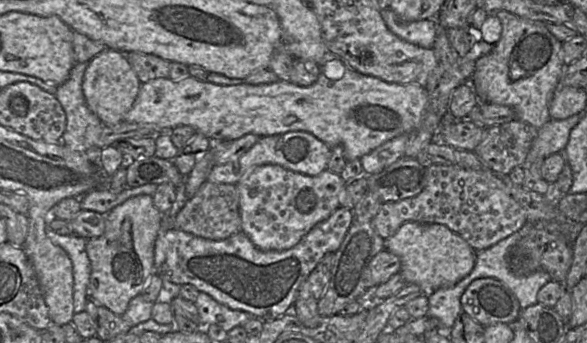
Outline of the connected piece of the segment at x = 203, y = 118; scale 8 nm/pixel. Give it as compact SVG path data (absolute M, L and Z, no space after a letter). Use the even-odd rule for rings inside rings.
M327 51L319 63L317 80L307 87L279 79L268 84L228 86L200 81L191 76L179 82L174 82L170 78L153 79L140 85L135 102L123 121L155 126L160 132L168 132L178 126L191 126L212 142L235 140L247 134L264 137L305 131L330 149L341 148L347 161L360 159L386 141L402 134L409 134L420 125L428 103L428 94L424 87L417 84L388 83L377 77L364 75L353 70L346 61L342 78L332 80L325 75L325 64L335 59L340 57Z

